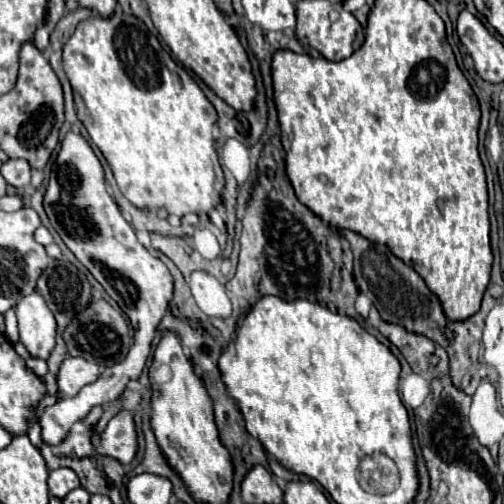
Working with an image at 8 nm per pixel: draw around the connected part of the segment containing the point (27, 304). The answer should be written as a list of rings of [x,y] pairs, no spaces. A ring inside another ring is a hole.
[[[41,294],[23,296],[17,306],[17,320],[19,320],[19,334],[21,342],[29,350],[33,358],[43,358],[51,354],[57,336],[57,324],[47,308],[47,302]]]

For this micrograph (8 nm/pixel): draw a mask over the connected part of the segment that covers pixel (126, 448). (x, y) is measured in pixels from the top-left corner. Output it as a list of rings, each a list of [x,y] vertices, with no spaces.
[[[121,410],[115,418],[109,420],[101,436],[93,434],[93,446],[99,454],[117,458],[121,464],[129,464],[137,452],[137,434],[133,414]]]

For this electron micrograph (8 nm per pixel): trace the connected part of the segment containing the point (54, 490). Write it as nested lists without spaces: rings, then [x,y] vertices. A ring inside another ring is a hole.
[[[57,468],[49,472],[49,494],[65,498],[71,490],[79,488],[79,478],[71,468]]]

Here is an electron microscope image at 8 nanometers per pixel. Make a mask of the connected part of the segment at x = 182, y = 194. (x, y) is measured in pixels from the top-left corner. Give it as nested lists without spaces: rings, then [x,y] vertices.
[[[121,10],[109,18],[91,14],[87,20],[77,24],[73,36],[63,46],[63,68],[71,88],[79,92],[91,118],[87,132],[105,156],[119,190],[129,202],[143,210],[165,208],[169,214],[177,216],[185,216],[189,212],[207,214],[217,206],[225,186],[213,140],[213,122],[217,122],[217,112],[189,72],[173,62],[169,52],[163,50],[161,42],[147,30],[143,20]]]

